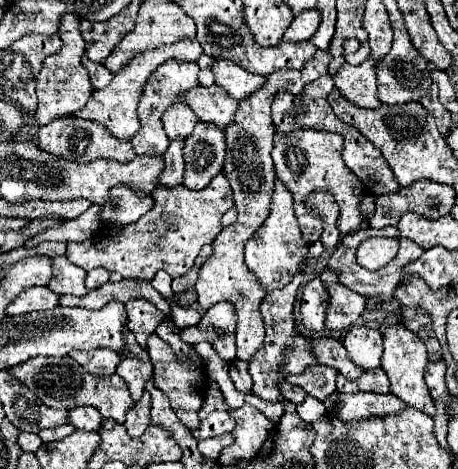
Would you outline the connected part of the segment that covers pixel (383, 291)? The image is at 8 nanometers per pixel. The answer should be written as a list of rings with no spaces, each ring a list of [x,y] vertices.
[[[387,226],[387,228],[381,228],[381,230],[375,230],[375,228],[363,228],[363,230],[357,230],[357,232],[351,232],[351,234],[347,234],[347,236],[337,244],[333,256],[329,258],[329,268],[337,270],[339,282],[345,284],[347,288],[351,288],[353,292],[357,292],[357,294],[361,294],[361,296],[365,296],[365,298],[369,298],[369,300],[387,302],[387,300],[391,298],[395,286],[401,282],[403,268],[405,268],[407,264],[415,262],[415,260],[423,254],[423,250],[417,248],[415,242],[411,242],[411,240],[407,240],[407,238],[399,238],[399,252],[397,252],[397,256],[391,260],[391,264],[387,264],[385,268],[381,268],[381,270],[377,270],[377,272],[369,272],[369,270],[365,270],[363,266],[359,266],[357,260],[355,260],[355,252],[357,252],[359,244],[361,244],[363,240],[367,240],[369,236],[389,236],[389,238],[399,238],[399,234],[397,234],[397,230],[395,230],[393,226]]]

